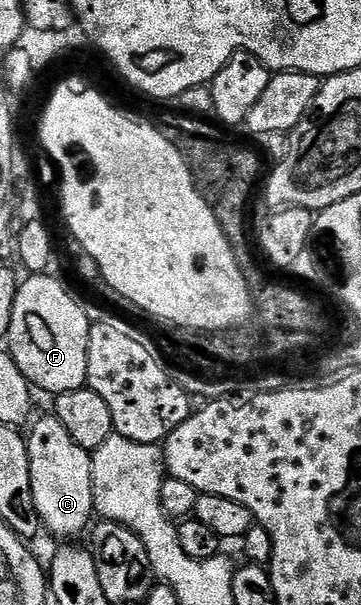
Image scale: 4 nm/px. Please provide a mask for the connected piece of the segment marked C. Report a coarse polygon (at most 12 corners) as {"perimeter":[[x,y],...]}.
{"perimeter":[[55,416],[26,437],[43,529],[64,538],[94,518],[91,453]]}

